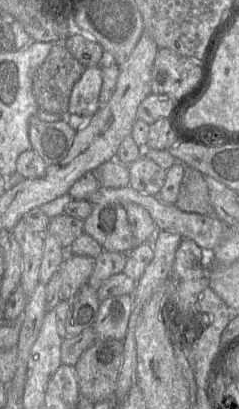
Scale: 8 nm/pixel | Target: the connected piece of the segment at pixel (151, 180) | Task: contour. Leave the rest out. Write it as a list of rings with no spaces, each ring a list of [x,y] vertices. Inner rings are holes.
[[[144,155],[127,167],[132,189],[145,195],[158,195],[166,180],[166,170]]]

